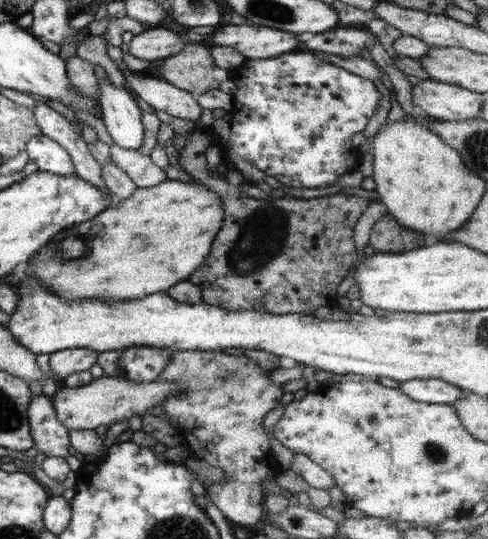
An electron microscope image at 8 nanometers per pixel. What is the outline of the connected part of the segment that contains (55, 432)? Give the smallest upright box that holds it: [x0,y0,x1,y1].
[27,393,69,457]

